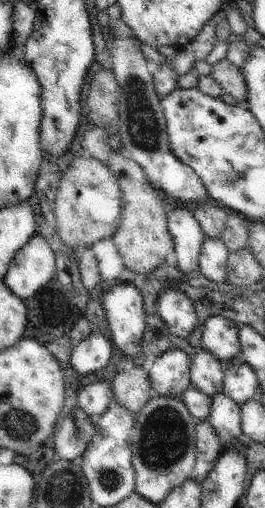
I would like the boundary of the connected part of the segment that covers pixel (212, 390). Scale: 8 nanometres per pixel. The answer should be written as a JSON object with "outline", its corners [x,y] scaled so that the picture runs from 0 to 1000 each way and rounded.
{"outline":[[[766,687],[717,720],[721,754],[777,780],[808,783],[845,774],[845,728],[845,715]]]}

